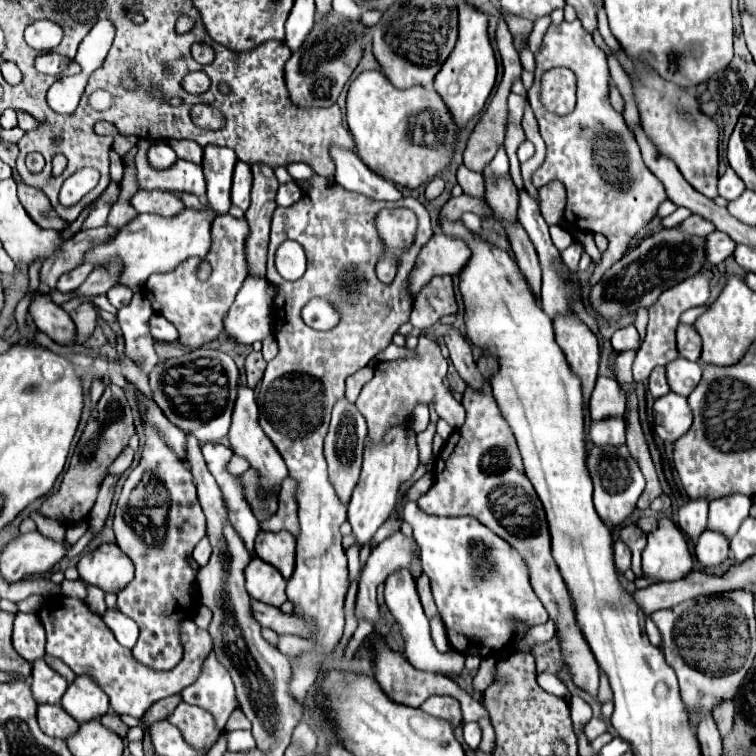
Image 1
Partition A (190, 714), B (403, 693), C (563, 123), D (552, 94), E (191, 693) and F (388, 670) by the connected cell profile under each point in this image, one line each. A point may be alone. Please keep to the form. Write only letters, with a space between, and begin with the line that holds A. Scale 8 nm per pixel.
A
B F
C
D
E

